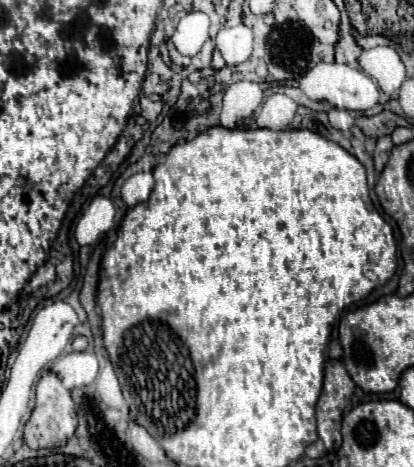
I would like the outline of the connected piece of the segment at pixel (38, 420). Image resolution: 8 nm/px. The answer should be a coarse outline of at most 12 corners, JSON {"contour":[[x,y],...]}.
{"contour":[[46,370],[24,428],[34,450],[64,444],[76,430],[70,392]]}

